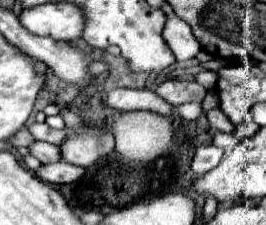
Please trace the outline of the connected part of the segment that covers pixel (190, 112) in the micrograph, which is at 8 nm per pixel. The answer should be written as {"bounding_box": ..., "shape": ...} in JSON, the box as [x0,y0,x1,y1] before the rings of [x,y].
{"bounding_box":[176,102,202,120],"shape":[[[196,102],[180,104],[180,106],[176,106],[176,112],[178,112],[184,120],[196,120],[196,118],[202,114],[202,106],[196,104]]]}

